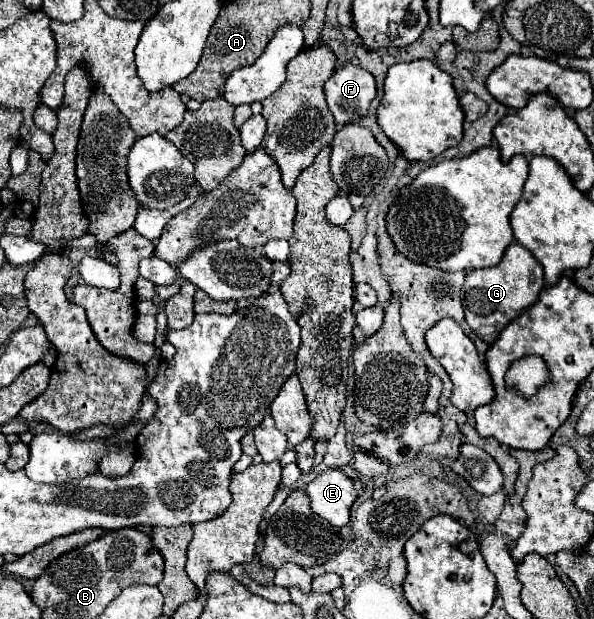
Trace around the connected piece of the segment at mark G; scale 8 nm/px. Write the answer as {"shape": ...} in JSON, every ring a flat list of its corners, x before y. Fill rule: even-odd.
{"shape":[[511,243,499,265,489,269,475,269,467,273,465,285,463,285,465,319,473,329,473,333,491,345,499,337,503,327,511,319,515,319,519,311,525,309,525,305,531,305,537,301,543,285,545,285,543,267,533,257,533,253,519,243]]}

